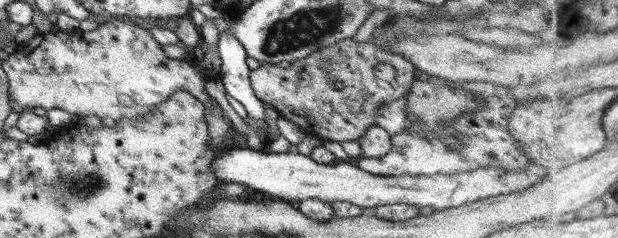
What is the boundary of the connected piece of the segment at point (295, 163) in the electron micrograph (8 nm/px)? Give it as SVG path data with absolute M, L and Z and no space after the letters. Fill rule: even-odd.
M233 147L224 152L217 159L213 159L210 166L219 183L242 183L254 191L268 193L274 198L287 199L290 203L314 197L330 204L345 201L364 209L376 205L402 203L418 208L433 207L437 211L489 196L515 193L535 185L537 181L543 181L541 177L550 177L549 171L543 171L545 167L537 167L533 162L517 172L507 172L499 168L479 168L473 171L460 171L453 175L435 173L429 176L382 176L359 169L353 160L325 165L312 161L310 157L300 153L266 153L249 147Z

